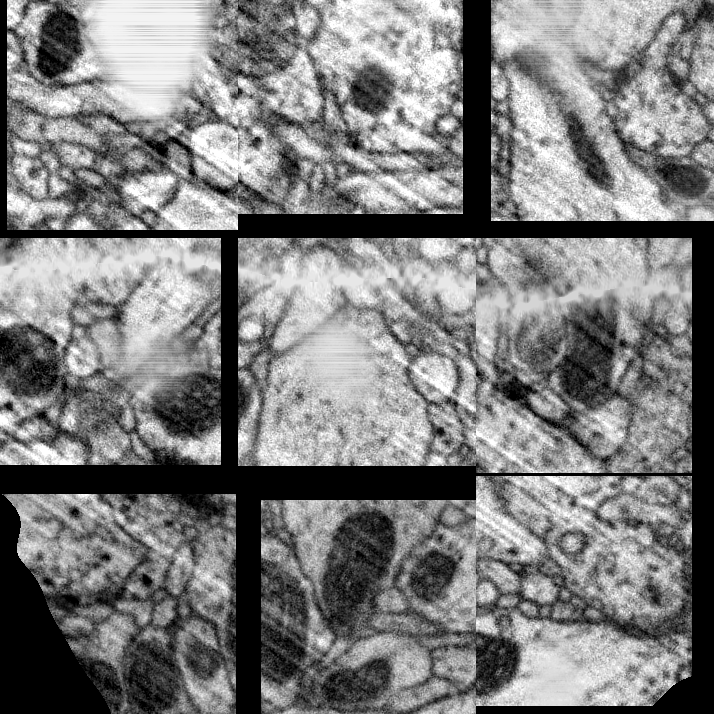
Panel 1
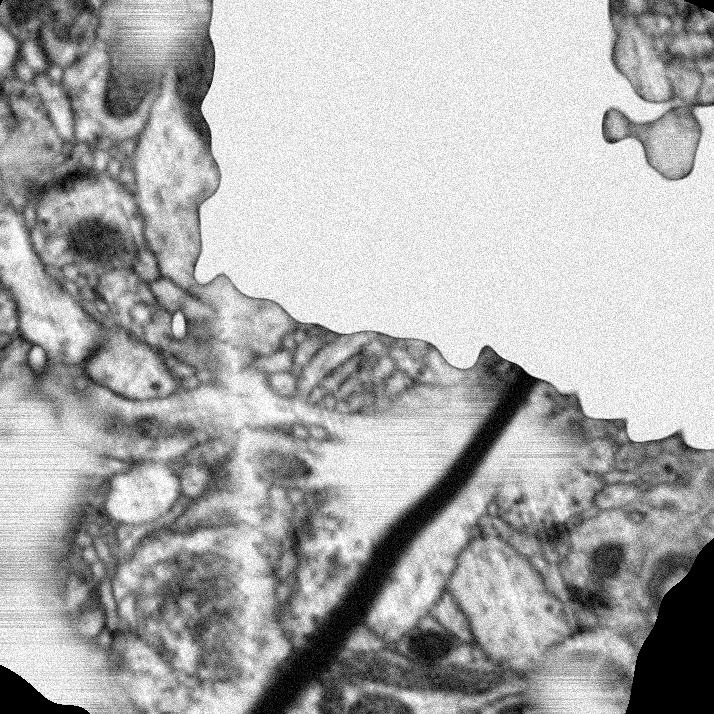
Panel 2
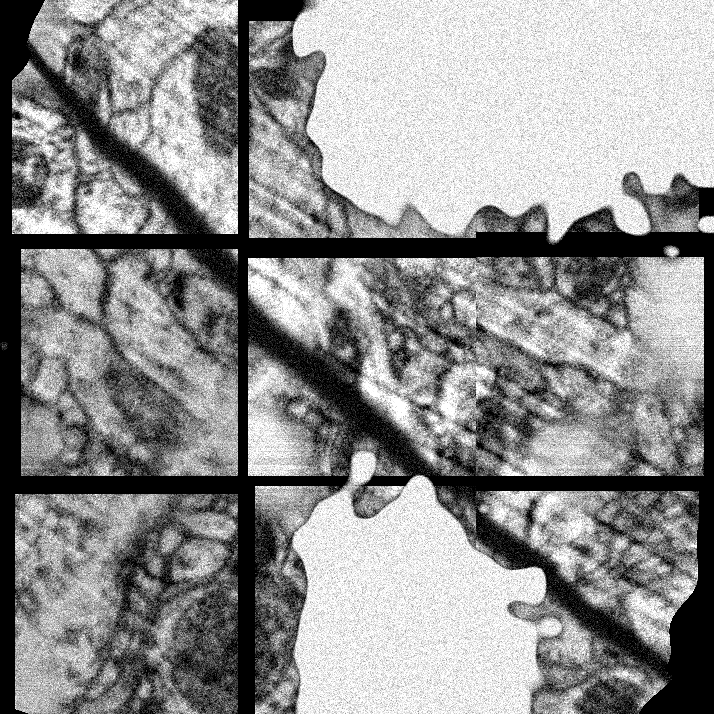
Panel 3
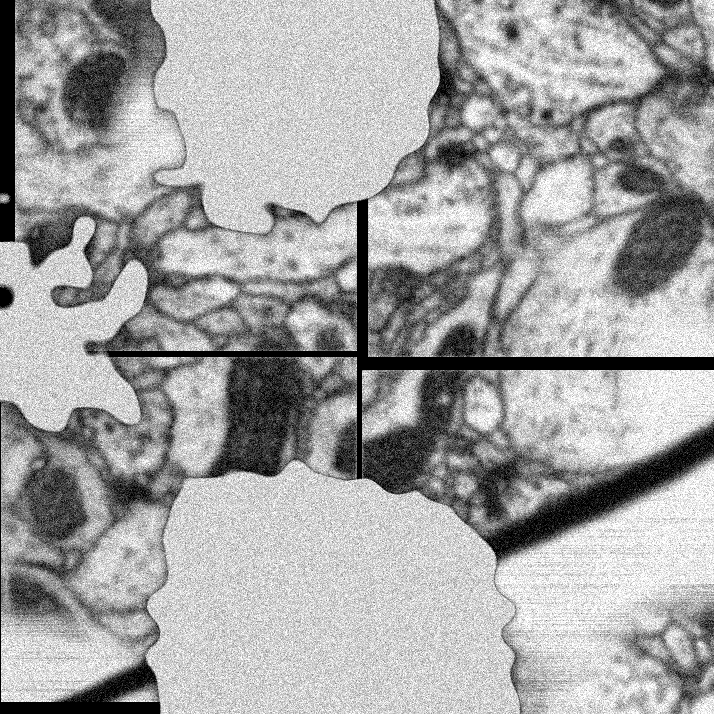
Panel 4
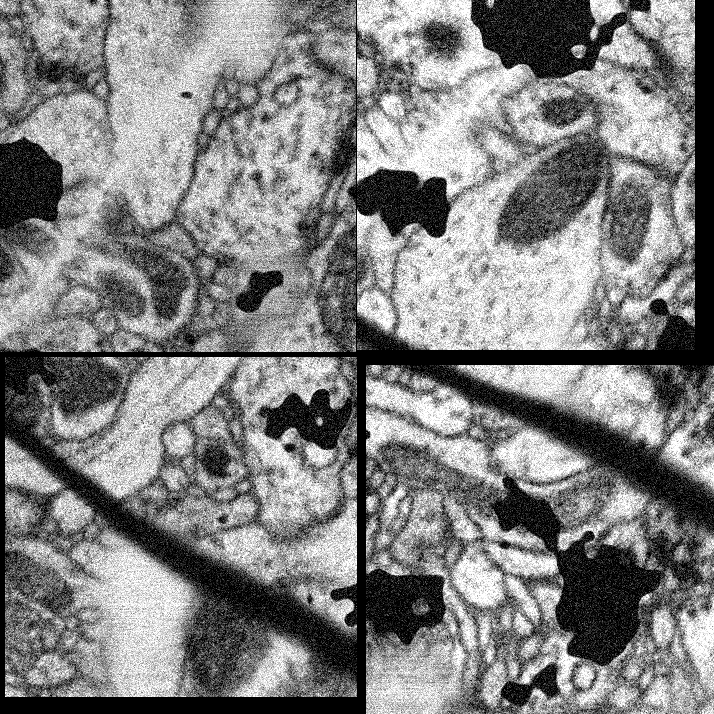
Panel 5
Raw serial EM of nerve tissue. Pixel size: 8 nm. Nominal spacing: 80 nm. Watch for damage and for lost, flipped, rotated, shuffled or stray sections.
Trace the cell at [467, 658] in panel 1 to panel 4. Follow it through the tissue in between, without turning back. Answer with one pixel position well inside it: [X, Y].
[613, 129]

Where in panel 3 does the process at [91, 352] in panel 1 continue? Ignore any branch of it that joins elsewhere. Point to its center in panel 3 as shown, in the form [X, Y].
[29, 291]

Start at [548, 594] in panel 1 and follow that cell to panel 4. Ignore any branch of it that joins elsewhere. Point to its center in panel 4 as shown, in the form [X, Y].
[477, 112]

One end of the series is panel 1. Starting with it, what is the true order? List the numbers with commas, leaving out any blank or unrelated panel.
1, 2, 5, 4, 3

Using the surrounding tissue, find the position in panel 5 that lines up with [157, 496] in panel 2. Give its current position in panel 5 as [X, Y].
[469, 568]

